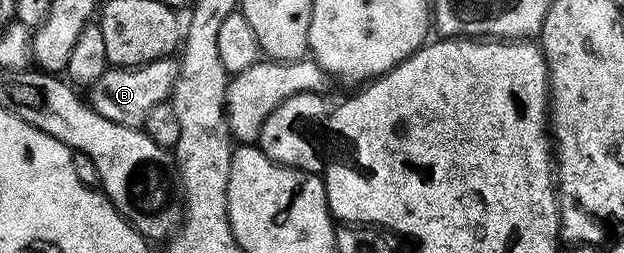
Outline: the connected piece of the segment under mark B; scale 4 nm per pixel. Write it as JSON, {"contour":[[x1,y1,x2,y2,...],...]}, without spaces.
{"contour":[[164,57,153,63,135,68,112,66,89,88,91,107,105,117,105,121,113,121,117,125,134,127,144,126,143,122,162,105,172,98,175,82,179,77,179,66,174,58]]}

